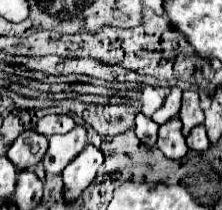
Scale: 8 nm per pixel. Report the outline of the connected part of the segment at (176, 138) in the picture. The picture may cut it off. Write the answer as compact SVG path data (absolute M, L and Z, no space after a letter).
M174 117L172 121L164 123L158 131L158 143L156 147L168 157L168 159L174 159L174 161L180 161L186 153L188 153L188 147L186 147L186 139L182 135L182 123L178 117Z

